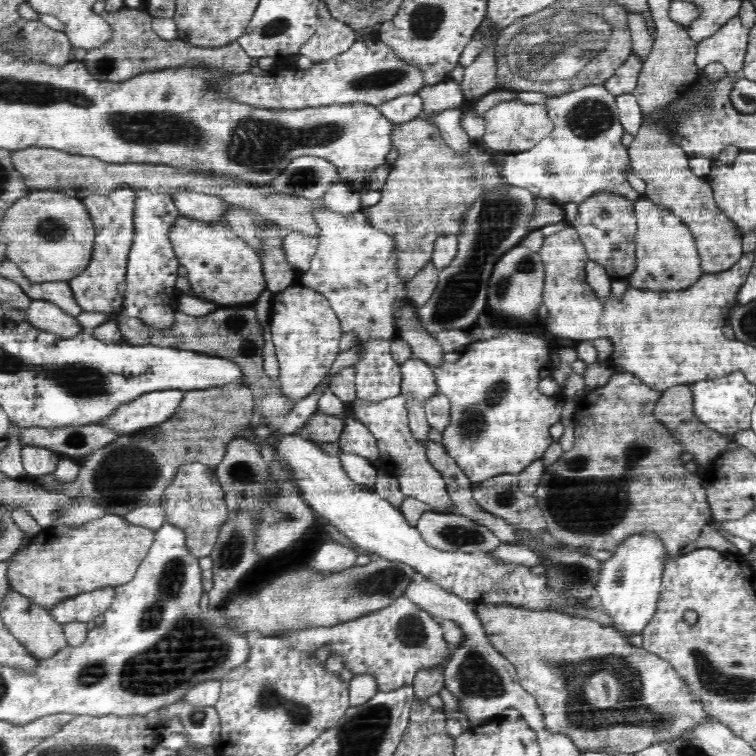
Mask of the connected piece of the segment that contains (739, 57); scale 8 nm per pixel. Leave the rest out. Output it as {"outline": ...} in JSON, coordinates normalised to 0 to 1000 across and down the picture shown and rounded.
{"outline":[[[978,21],[967,25],[952,40],[923,56],[921,83],[929,94],[944,82],[952,82],[963,98],[979,99],[985,82],[992,40],[981,34]]]}

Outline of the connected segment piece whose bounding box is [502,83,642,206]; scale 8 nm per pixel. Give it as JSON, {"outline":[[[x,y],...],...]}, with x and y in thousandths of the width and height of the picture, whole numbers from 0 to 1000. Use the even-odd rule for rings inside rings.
{"outline":[[[794,110],[725,128],[722,146],[733,164],[731,175],[706,196],[683,200],[667,212],[664,237],[696,249],[739,272],[751,267],[767,270],[786,257],[811,255],[829,262],[835,270],[849,261],[827,237],[833,205],[823,189],[827,171],[819,161],[813,127]]]}

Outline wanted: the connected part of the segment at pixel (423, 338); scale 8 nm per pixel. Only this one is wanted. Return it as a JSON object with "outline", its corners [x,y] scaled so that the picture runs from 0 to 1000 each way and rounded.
{"outline":[[[541,397],[532,398],[521,409],[525,446],[534,448],[544,458],[545,472],[560,476],[571,487],[581,485],[587,476],[589,466],[575,443],[569,443],[556,422],[553,422],[553,405]]]}

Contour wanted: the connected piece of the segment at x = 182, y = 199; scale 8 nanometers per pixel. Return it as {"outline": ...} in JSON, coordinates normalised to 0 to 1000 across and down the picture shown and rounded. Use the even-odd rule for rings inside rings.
{"outline":[[[249,251],[229,253],[225,261],[229,262],[239,286],[267,294],[287,291],[300,296],[296,280],[306,270],[291,261]]]}

